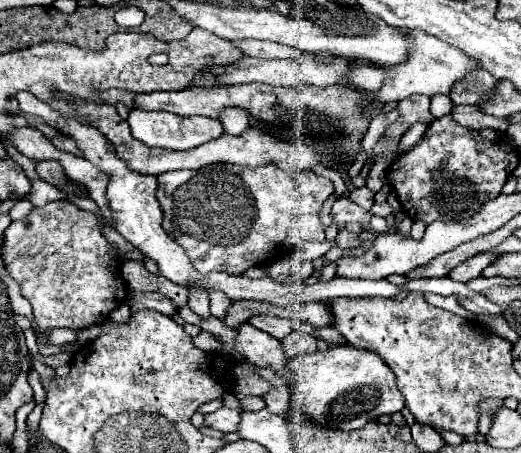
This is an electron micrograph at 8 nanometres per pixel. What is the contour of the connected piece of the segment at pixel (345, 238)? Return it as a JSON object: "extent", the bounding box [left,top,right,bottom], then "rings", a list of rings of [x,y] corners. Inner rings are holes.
{"extent":[336,230,362,248],"rings":[[[340,230],[338,232],[338,236],[336,236],[336,246],[338,248],[356,248],[356,246],[360,246],[362,244],[362,240],[360,240],[360,236],[358,234],[354,234],[354,232],[348,232],[348,230]]]}

